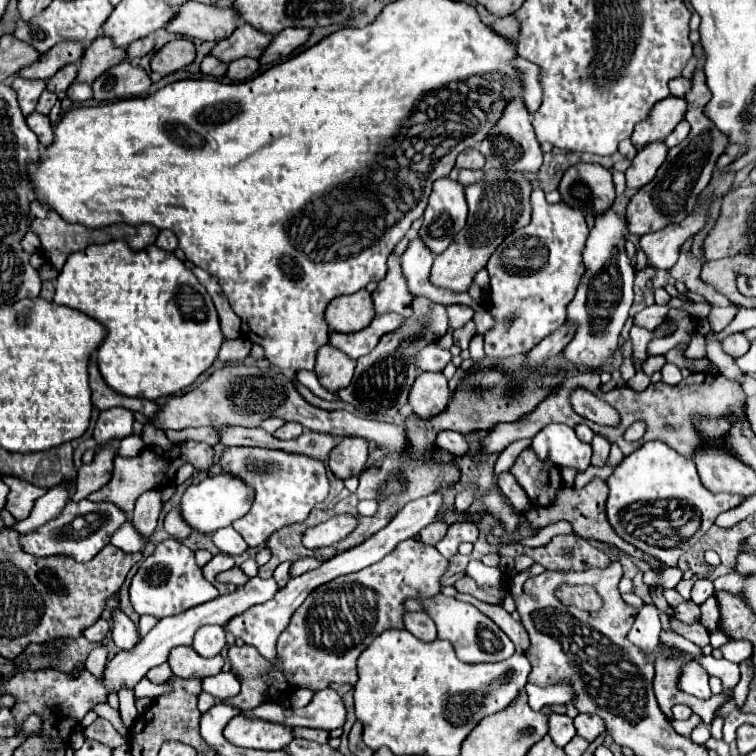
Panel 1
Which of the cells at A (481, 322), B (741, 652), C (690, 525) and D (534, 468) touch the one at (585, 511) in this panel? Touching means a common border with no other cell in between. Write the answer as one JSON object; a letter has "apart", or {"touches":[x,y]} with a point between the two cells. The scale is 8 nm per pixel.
{"A":"apart","B":"apart","C":{"touches":[619,535]},"D":{"touches":[556,492]}}

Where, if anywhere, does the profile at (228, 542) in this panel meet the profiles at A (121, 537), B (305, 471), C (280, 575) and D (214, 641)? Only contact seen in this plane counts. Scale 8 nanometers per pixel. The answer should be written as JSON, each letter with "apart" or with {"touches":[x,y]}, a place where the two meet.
{"A":"apart","B":{"touches":[240,535]},"C":"apart","D":"apart"}

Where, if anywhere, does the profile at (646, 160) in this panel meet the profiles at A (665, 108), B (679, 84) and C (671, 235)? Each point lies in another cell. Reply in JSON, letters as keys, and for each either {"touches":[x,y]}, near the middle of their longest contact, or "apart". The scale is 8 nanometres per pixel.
{"A":{"touches":[650,143]},"B":"apart","C":"apart"}

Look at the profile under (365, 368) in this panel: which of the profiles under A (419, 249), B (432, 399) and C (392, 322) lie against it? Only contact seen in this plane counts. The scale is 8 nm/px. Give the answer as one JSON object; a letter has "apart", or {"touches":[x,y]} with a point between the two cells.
{"A":{"touches":[430,300]},"B":{"touches":[411,386]},"C":{"touches":[380,339]}}

